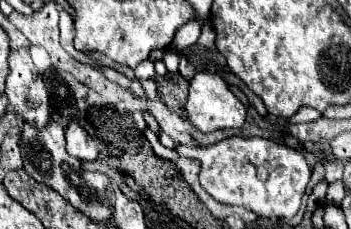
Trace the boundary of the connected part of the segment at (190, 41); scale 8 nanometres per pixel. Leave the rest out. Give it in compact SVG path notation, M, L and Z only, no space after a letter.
M193 19L189 25L183 25L181 31L177 31L177 35L175 35L175 39L173 39L173 47L175 47L177 51L181 51L181 49L185 49L185 47L195 45L197 39L199 39L199 35L201 35L201 27L203 27L203 23L197 21L197 19Z

